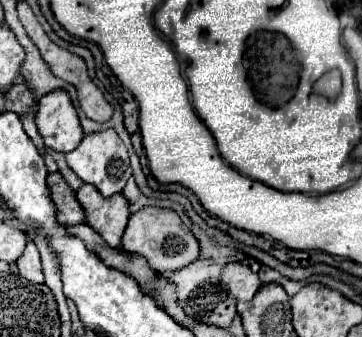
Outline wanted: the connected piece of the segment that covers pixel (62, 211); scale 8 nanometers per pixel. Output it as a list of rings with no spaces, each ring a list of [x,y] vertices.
[[[54,172],[48,176],[48,188],[50,188],[50,196],[52,196],[52,202],[56,206],[56,220],[60,224],[68,224],[68,226],[74,226],[74,224],[82,224],[84,222],[84,212],[82,212],[82,206],[78,204],[74,192],[70,190],[70,186],[64,182],[62,174],[60,172]]]

